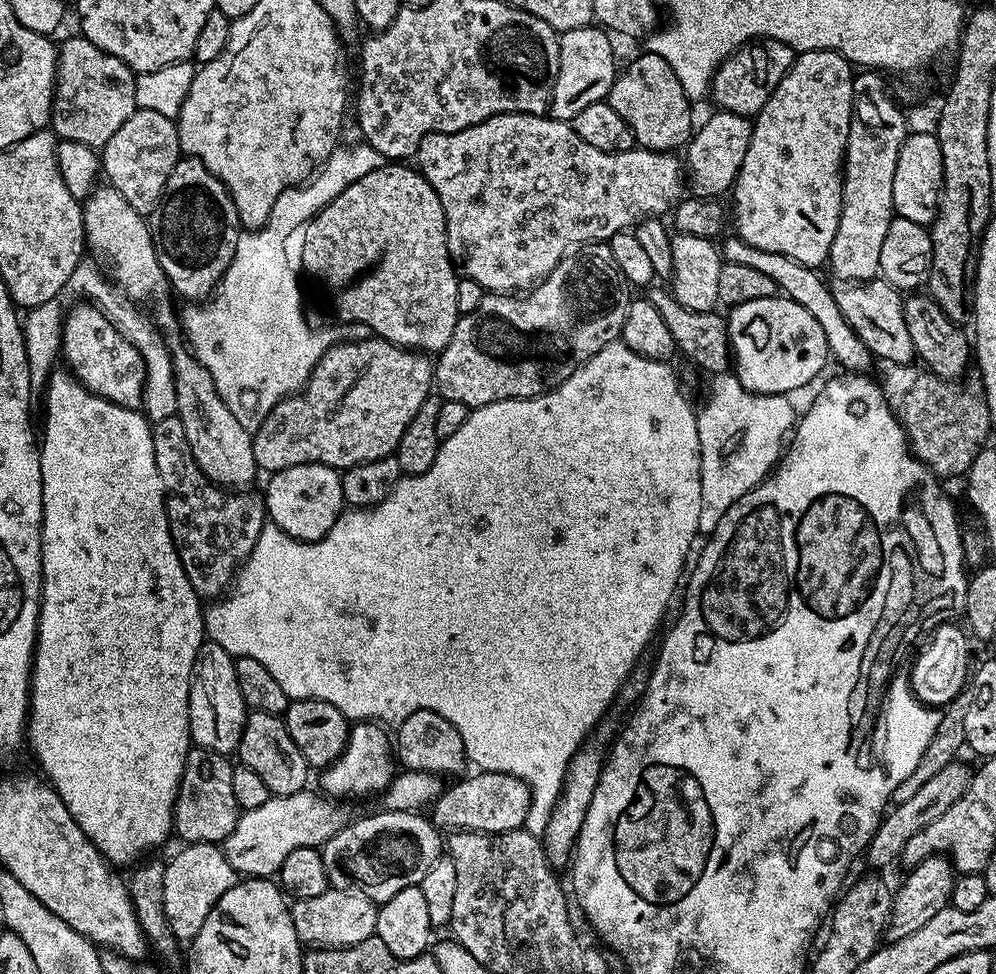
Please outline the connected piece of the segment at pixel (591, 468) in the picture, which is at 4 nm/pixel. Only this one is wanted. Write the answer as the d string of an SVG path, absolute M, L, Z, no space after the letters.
M623 342L607 344L602 350L598 350L598 354L591 356L582 367L574 370L574 374L570 374L570 378L563 380L559 388L553 388L551 392L546 392L542 396L533 396L530 400L499 400L481 408L471 409L466 422L462 422L462 427L455 434L450 434L450 438L440 442L440 449L438 454L434 454L434 462L430 465L430 470L417 476L401 475L394 490L390 490L390 494L386 494L386 498L382 498L382 502L373 504L371 508L353 507L351 510L341 512L338 522L334 522L334 526L330 526L330 530L321 540L314 542L295 540L287 536L275 524L265 523L262 534L258 534L258 542L254 542L254 550L240 565L230 591L219 602L207 605L204 612L204 631L207 639L211 643L222 646L222 650L226 650L233 658L245 656L262 662L262 666L266 666L266 671L281 684L282 690L286 690L289 701L321 700L330 702L330 706L337 708L350 722L379 722L384 726L399 726L403 720L410 718L410 714L414 714L419 708L430 710L434 714L442 714L442 718L446 718L446 722L450 722L458 730L458 734L462 734L464 755L471 763L473 760L477 764L475 767L479 771L510 774L514 778L527 782L532 790L532 801L526 814L524 828L539 838L543 837L546 822L554 810L556 799L559 798L564 785L570 758L574 758L574 754L592 735L596 725L607 717L604 715L607 714L612 700L614 704L620 695L620 688L624 681L628 679L633 668L641 663L640 655L643 654L644 647L651 642L652 635L655 634L656 627L659 626L660 619L663 618L664 611L667 610L668 603L671 602L672 595L676 592L676 587L679 584L681 587L682 577L685 575L684 563L687 562L688 551L691 550L692 543L696 540L696 531L704 532L703 534L712 533L718 526L718 522L722 522L722 518L726 514L726 510L730 510L730 506L737 504L747 492L753 492L759 484L763 484L768 479L782 455L782 449L786 444L786 434L793 431L798 420L798 412L792 409L792 404L788 401L791 399L787 395L767 396L757 392L748 392L731 371L718 372L711 377L712 385L708 388L708 401L701 406L700 413L695 416L692 413L691 402L680 393L680 384L676 381L675 374L667 368L668 366L663 360L651 360L645 356L639 356L634 350L627 348Z

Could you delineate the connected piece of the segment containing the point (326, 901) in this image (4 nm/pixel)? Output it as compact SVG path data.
M329 887L314 898L302 898L291 905L294 930L301 945L312 948L345 948L376 935L377 901L357 892Z

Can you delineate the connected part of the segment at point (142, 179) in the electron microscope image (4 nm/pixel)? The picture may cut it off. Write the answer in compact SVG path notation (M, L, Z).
M137 108L134 114L130 114L122 130L118 130L118 134L104 144L99 158L103 179L118 190L118 194L122 194L122 198L126 198L134 210L150 214L164 199L166 182L170 182L174 166L182 159L176 120L166 114L157 114L154 110Z

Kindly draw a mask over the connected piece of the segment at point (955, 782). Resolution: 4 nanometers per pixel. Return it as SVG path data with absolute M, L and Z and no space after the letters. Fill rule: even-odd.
M953 762L943 766L938 774L931 776L931 779L927 779L927 783L919 787L911 799L887 809L886 815L881 819L866 849L866 857L868 856L869 862L874 867L884 868L887 864L898 860L904 851L906 842L910 842L910 838L914 838L918 830L926 830L930 822L938 822L938 818L942 818L942 814L946 814L946 810L950 810L950 806L954 806L954 802L958 802L962 794L966 794L972 781L973 769L960 763Z

